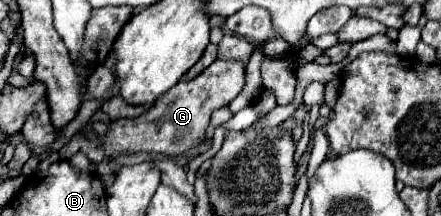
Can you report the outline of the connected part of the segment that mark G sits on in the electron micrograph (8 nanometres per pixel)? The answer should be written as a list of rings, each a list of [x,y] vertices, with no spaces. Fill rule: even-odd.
[[[215,60],[209,68],[205,68],[197,78],[193,80],[181,80],[175,84],[165,96],[161,96],[151,108],[147,108],[141,116],[137,118],[119,118],[109,124],[107,134],[101,138],[105,144],[105,154],[115,156],[119,152],[159,152],[167,156],[187,156],[193,148],[205,142],[207,138],[207,128],[211,122],[211,114],[219,108],[225,108],[245,86],[245,64],[241,60]]]

